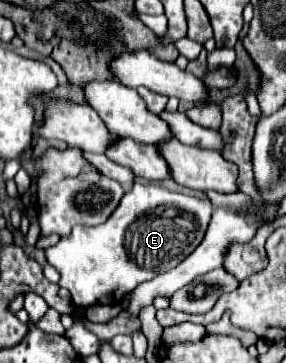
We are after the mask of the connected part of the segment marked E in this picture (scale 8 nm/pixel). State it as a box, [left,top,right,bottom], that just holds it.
[45,183,213,307]

